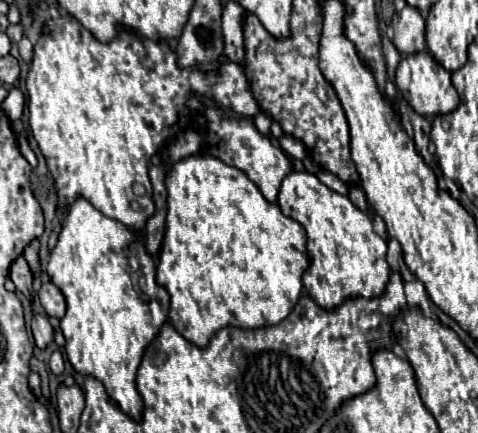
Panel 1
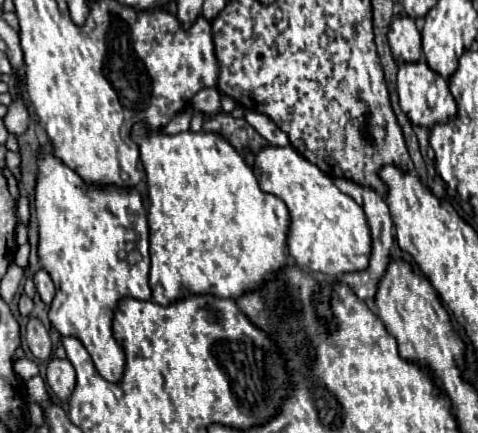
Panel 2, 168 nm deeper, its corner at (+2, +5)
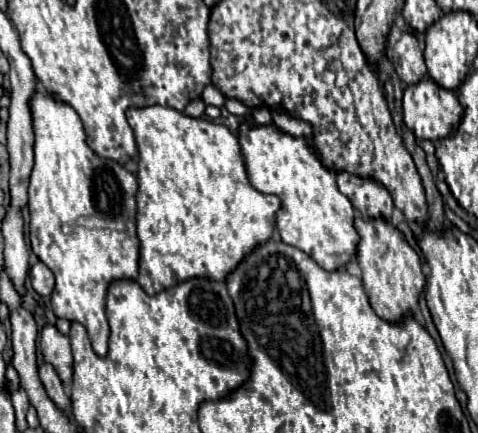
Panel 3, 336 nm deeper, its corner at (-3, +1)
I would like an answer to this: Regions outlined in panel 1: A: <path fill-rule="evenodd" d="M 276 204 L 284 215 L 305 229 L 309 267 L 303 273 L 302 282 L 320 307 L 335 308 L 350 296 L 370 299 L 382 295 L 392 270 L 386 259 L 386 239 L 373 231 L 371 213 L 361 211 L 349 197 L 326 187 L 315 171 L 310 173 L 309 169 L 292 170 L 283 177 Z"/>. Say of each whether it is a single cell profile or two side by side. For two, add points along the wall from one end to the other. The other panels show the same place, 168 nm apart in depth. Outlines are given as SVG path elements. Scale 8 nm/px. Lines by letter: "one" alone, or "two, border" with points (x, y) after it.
A: one

